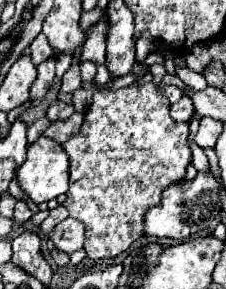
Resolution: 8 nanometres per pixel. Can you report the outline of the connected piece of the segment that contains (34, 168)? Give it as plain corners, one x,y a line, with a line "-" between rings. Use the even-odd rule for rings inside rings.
37,138
29,144
27,160
17,170
21,188
35,204
49,202
69,188
69,158
61,144
51,138

